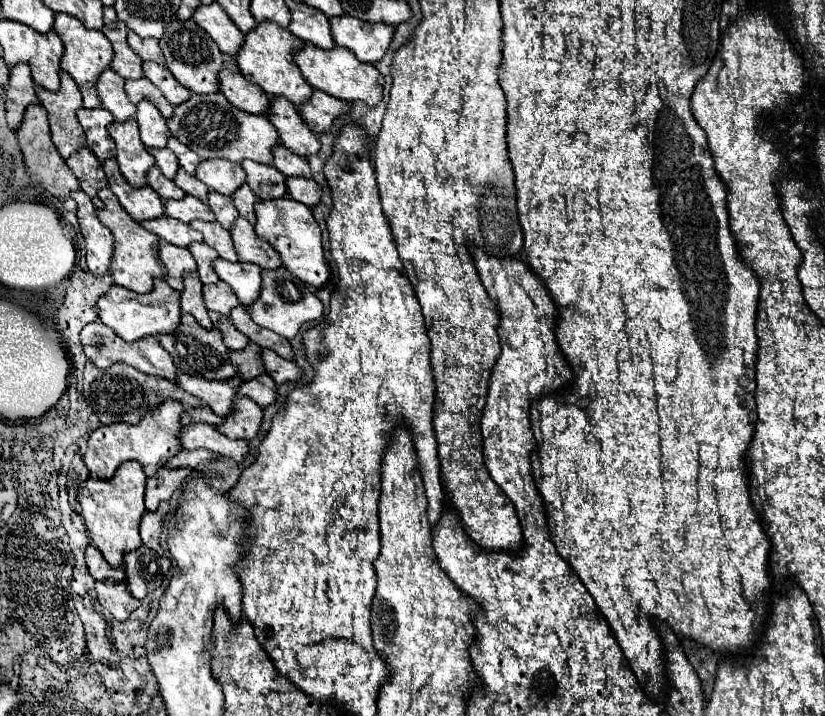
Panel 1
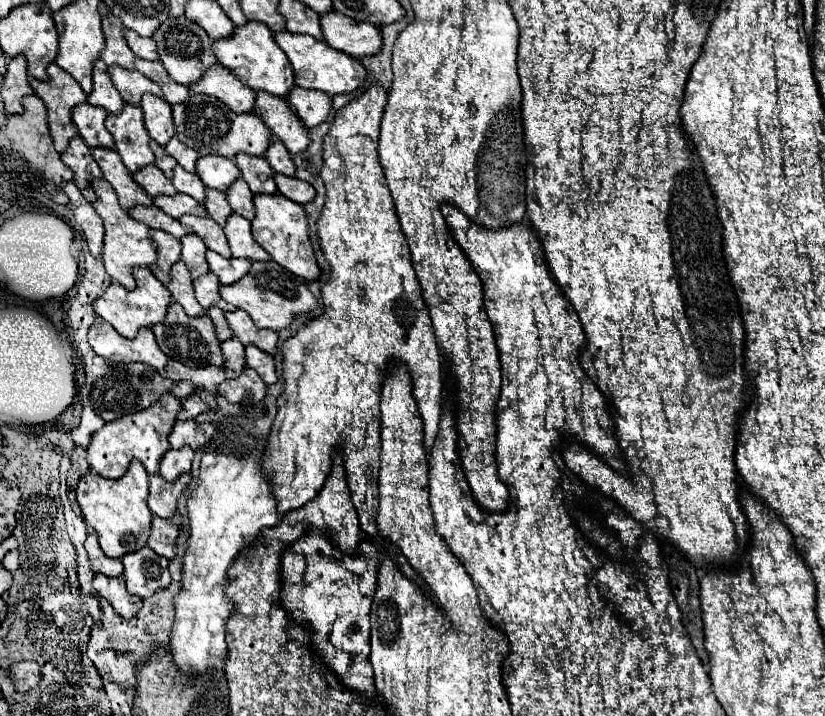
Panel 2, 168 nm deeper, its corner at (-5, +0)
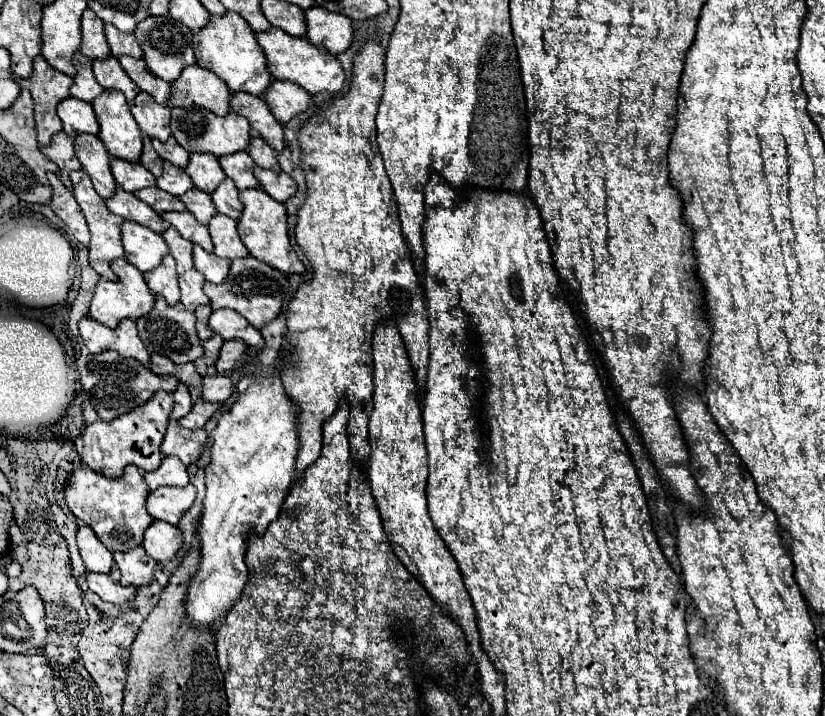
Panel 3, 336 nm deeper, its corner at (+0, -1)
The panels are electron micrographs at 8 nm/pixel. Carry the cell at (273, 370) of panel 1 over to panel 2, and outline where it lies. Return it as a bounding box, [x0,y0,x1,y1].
[245,345,277,385]

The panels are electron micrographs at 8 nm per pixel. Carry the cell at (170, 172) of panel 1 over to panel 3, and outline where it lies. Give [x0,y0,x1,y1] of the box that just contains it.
[140,136,164,178]

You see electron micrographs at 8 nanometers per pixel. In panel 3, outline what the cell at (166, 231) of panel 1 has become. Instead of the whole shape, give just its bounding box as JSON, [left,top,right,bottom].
[106,186,170,234]

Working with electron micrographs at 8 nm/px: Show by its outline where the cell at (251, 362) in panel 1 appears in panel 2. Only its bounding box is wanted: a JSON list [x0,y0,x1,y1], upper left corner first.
[221,337,245,379]

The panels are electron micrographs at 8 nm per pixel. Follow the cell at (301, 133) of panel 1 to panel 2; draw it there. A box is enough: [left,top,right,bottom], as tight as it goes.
[253,91,307,155]

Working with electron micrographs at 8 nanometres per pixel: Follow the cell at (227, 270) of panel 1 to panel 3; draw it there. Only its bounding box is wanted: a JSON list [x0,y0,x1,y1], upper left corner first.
[194,244,230,284]

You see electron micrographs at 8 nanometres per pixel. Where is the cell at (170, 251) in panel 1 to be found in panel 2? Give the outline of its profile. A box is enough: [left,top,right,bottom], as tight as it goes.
[149,229,181,283]

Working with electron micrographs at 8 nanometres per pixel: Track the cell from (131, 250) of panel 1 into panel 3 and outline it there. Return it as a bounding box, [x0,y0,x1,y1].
[70,170,124,280]

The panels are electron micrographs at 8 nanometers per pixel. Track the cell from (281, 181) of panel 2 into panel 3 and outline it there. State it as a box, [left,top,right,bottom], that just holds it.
[254,168,296,202]

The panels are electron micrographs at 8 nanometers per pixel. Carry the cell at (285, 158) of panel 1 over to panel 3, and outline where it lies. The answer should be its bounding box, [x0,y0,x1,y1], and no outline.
[248,132,280,172]

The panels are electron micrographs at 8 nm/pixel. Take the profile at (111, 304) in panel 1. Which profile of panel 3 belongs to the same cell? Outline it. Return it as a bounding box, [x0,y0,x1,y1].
[90,258,156,328]

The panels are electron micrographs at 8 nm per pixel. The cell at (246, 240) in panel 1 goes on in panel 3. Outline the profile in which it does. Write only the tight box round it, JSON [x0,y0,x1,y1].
[210,214,250,260]

